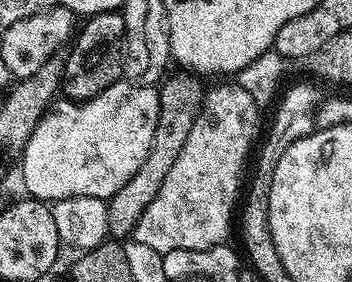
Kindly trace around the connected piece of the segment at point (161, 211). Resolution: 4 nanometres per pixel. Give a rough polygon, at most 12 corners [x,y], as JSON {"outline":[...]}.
{"outline":[[210,87],[132,239],[226,243],[259,109]]}

